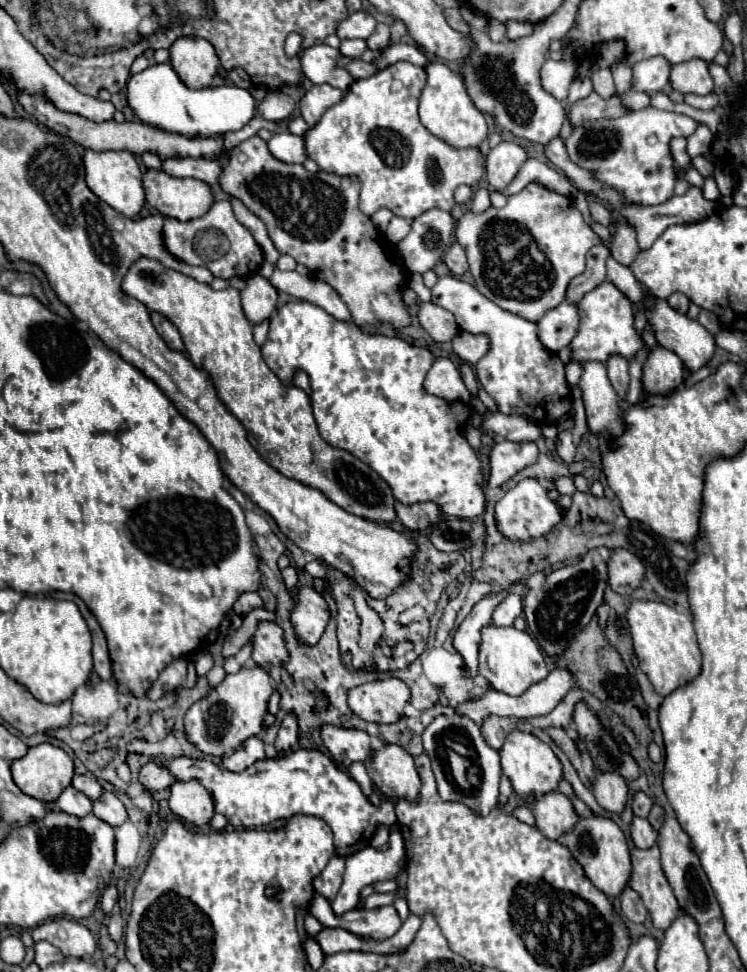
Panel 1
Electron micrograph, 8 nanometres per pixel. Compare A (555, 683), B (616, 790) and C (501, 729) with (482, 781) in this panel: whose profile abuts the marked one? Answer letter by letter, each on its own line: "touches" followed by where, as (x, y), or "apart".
A: touches (469, 718)
B: apart
C: touches (485, 741)

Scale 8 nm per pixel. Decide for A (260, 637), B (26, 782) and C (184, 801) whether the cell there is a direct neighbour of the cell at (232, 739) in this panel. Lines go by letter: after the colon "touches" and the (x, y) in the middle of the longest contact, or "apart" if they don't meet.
A: touches (260, 666)
B: apart
C: apart

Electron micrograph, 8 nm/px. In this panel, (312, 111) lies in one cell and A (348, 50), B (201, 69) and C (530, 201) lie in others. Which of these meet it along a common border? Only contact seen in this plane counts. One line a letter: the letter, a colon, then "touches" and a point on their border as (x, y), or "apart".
A: apart
B: apart
C: apart

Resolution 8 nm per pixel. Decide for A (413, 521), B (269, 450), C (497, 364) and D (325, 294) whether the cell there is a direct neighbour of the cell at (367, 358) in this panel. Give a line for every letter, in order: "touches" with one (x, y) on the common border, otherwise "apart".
A: touches (422, 501)
B: touches (349, 452)
C: apart
D: touches (324, 309)

